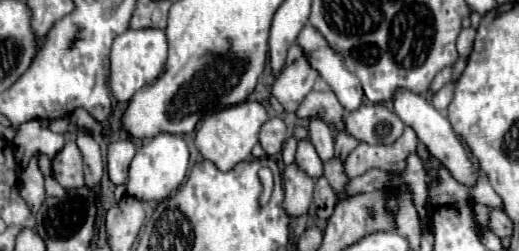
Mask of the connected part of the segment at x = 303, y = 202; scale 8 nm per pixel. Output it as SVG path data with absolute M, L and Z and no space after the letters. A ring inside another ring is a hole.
M289 164L283 172L283 186L285 186L285 198L283 208L289 216L301 216L309 210L313 200L313 188L315 180L299 170L297 164Z

